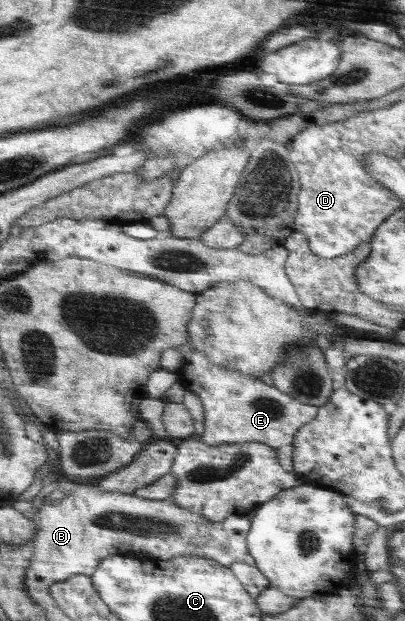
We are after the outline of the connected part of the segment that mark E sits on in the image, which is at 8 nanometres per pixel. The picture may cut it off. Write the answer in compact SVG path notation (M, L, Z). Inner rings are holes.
M189 351L189 353L191 353L190 359L182 366L181 375L184 375L184 378L180 378L179 381L201 399L204 407L204 433L199 435L199 439L211 447L225 443L263 443L279 449L283 445L291 444L300 427L307 425L319 413L319 407L301 403L300 400L293 399L288 393L267 385L260 379L243 375L239 371L229 371L229 367L213 365L201 351Z

